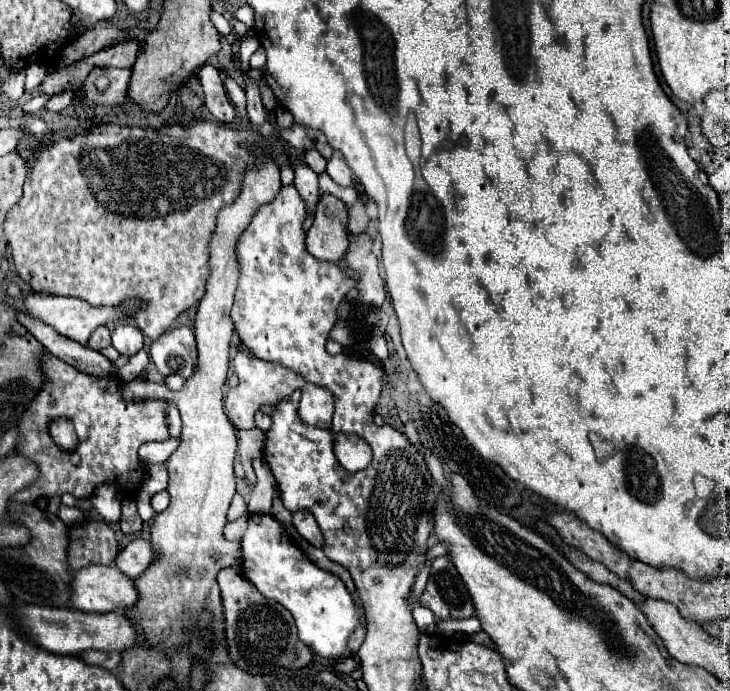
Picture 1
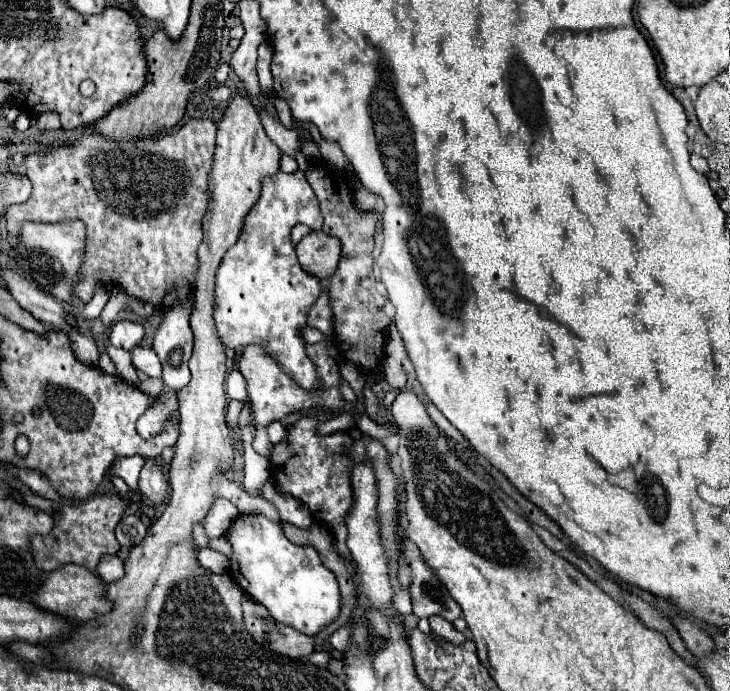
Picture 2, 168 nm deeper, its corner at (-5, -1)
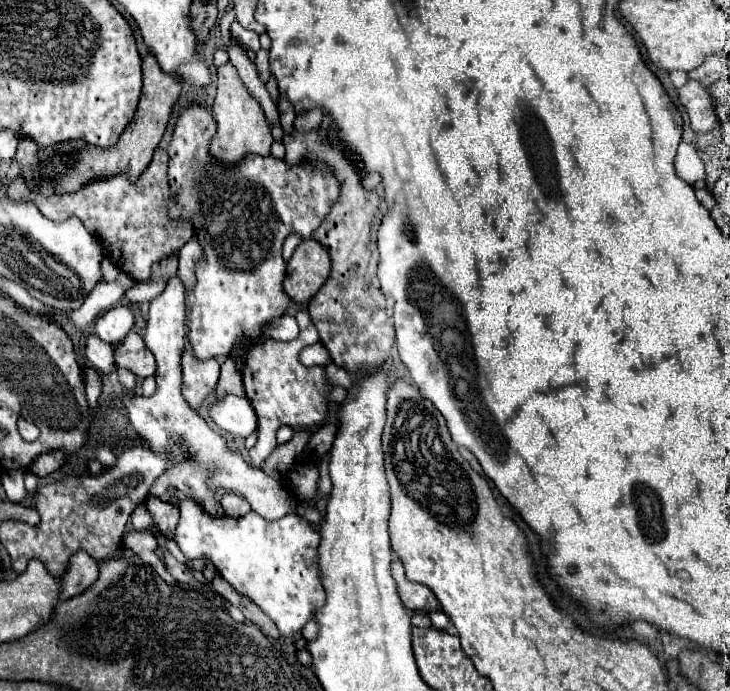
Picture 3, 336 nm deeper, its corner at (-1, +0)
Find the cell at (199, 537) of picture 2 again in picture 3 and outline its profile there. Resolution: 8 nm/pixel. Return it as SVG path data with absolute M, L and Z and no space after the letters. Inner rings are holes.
M184 499L176 505L180 507L180 523L174 541L182 553L190 559L210 557L220 575L238 593L250 597L278 625L282 637L298 635L326 599L316 557L320 535L310 523L296 513L278 521L264 521L256 511L238 519L214 519L194 499Z

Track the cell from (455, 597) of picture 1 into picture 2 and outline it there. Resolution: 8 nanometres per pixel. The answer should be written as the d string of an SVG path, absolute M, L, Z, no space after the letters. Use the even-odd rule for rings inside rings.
M420 556L410 558L410 568L412 568L412 584L410 584L410 596L412 596L412 612L418 618L428 618L428 616L442 616L448 622L454 622L460 618L460 608L456 602L450 598L448 590L440 584L440 580L428 572L428 566L420 562Z

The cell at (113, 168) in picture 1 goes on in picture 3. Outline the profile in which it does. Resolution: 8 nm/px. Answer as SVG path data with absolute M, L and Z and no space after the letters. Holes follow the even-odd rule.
M158 147L150 165L144 173L132 181L128 173L118 173L116 177L102 177L94 183L82 185L74 193L64 195L50 195L44 197L42 193L34 193L28 189L24 175L18 175L8 185L8 197L12 201L28 201L34 203L40 213L48 219L66 219L76 215L82 219L84 227L108 247L108 257L114 265L134 277L136 283L148 281L152 277L152 265L178 253L180 247L194 235L190 221L170 219L168 217L168 203L172 201L172 191L168 185L168 151Z

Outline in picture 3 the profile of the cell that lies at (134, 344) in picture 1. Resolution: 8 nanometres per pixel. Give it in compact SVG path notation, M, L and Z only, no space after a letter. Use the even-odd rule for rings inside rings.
M120 305L110 309L96 321L94 333L106 343L118 343L130 333L132 325L134 325L134 313L130 311L130 307Z

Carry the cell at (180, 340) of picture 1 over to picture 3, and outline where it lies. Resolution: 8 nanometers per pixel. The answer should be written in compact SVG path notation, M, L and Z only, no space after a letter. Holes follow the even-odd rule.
M172 277L166 283L166 289L162 295L158 295L150 303L150 319L148 327L144 333L146 347L154 353L156 357L156 391L150 397L132 397L126 403L128 419L136 433L150 445L152 451L156 453L170 453L176 445L186 445L192 449L192 461L180 461L174 467L168 467L166 473L154 483L150 489L152 497L162 497L168 487L172 485L174 489L186 493L188 497L194 497L202 509L208 511L220 511L218 501L216 501L216 491L222 487L222 483L238 483L238 477L254 477L254 483L260 483L260 515L268 521L280 519L292 511L296 511L296 503L290 499L290 495L284 491L280 481L274 477L266 475L262 469L252 467L242 459L240 453L234 453L228 449L228 443L222 435L214 433L208 423L198 417L196 411L192 411L184 397L182 397L182 367L180 367L180 357L184 351L186 343L186 333L184 333L184 285L178 277Z

